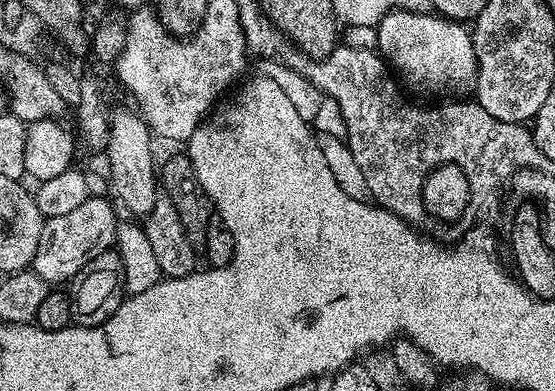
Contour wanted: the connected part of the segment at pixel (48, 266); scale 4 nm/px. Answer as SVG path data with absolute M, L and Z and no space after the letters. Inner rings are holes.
M88 196L85 204L80 204L66 216L48 218L43 223L41 240L37 244L37 252L33 256L30 269L34 270L41 280L48 284L63 284L74 279L79 269L98 251L110 250L116 245L115 228L117 210L106 197Z

